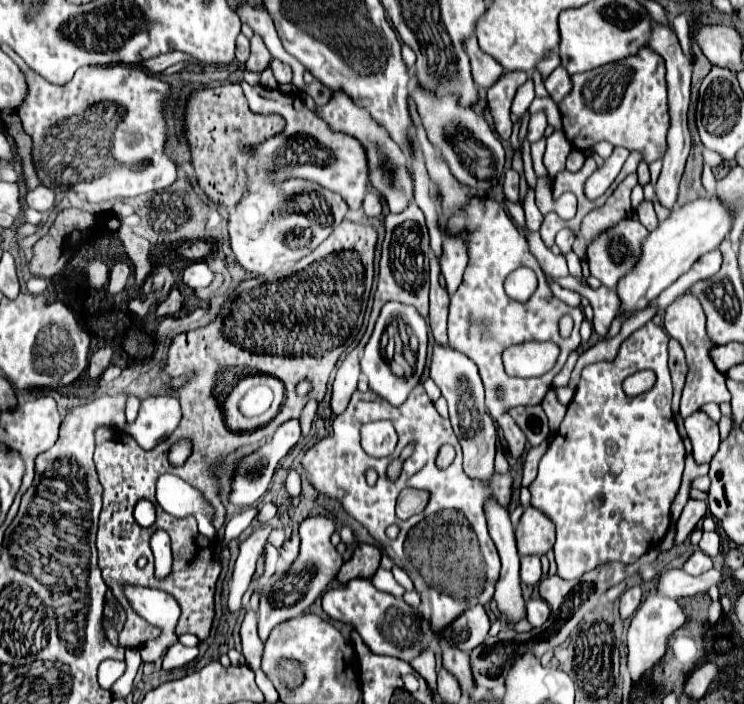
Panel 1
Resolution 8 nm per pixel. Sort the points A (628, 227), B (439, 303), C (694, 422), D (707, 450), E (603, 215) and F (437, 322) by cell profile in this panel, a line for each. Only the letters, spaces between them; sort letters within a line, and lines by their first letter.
A
B F
C D
E

